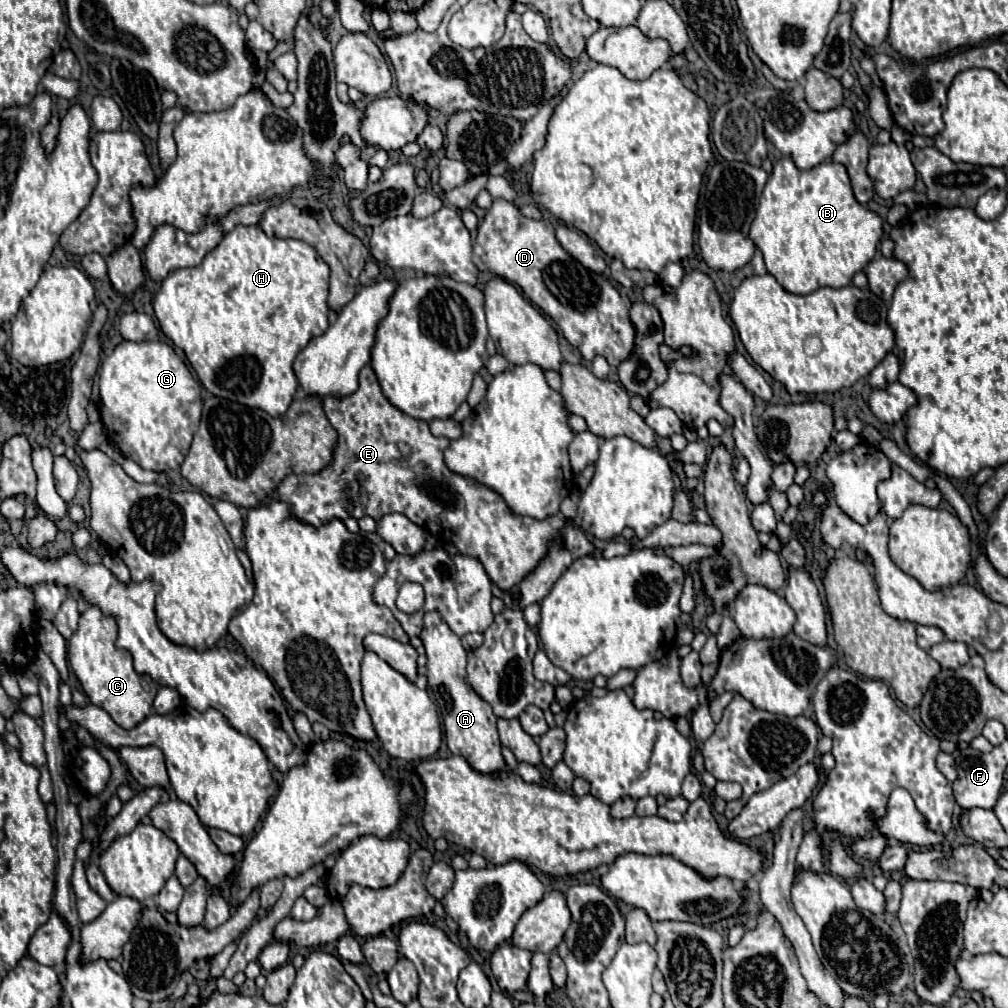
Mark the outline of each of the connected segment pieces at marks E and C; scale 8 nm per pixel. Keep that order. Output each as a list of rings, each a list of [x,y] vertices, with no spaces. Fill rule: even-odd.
[[[365,365],[359,373],[359,389],[347,397],[325,397],[325,415],[333,429],[337,431],[337,445],[333,449],[333,461],[311,475],[287,475],[281,485],[277,487],[277,495],[287,501],[293,509],[293,515],[299,517],[305,523],[311,523],[315,527],[331,521],[333,517],[339,519],[361,519],[365,515],[379,521],[381,517],[389,513],[403,513],[413,523],[423,527],[427,533],[431,533],[439,541],[453,541],[453,545],[459,549],[461,555],[475,557],[483,563],[489,579],[497,583],[501,591],[509,591],[513,585],[521,583],[535,567],[541,563],[541,559],[549,551],[549,543],[557,537],[557,533],[563,529],[565,519],[561,515],[551,515],[543,521],[537,521],[533,517],[521,517],[515,515],[503,497],[499,497],[495,491],[487,489],[485,485],[479,485],[473,479],[467,479],[463,475],[457,475],[447,469],[443,461],[443,451],[449,445],[447,437],[435,437],[429,431],[427,421],[419,421],[413,417],[407,417],[399,409],[395,409],[381,393],[377,377],[369,365]]]
[[[89,607],[81,615],[77,631],[67,641],[67,659],[89,701],[105,709],[113,717],[113,721],[123,729],[133,729],[151,713],[157,685],[151,681],[151,677],[135,673],[131,653],[127,653],[125,649],[117,649],[115,641],[117,641],[115,619],[103,615],[97,607]]]

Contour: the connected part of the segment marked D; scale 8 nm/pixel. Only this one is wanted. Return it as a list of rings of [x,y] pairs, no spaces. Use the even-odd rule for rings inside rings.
[[[495,199],[479,225],[473,263],[481,271],[519,285],[535,305],[551,315],[565,339],[577,347],[587,361],[595,355],[603,355],[611,367],[617,367],[631,355],[635,329],[619,291],[605,277],[585,269],[559,245],[555,225],[549,219],[527,219],[509,201]]]

